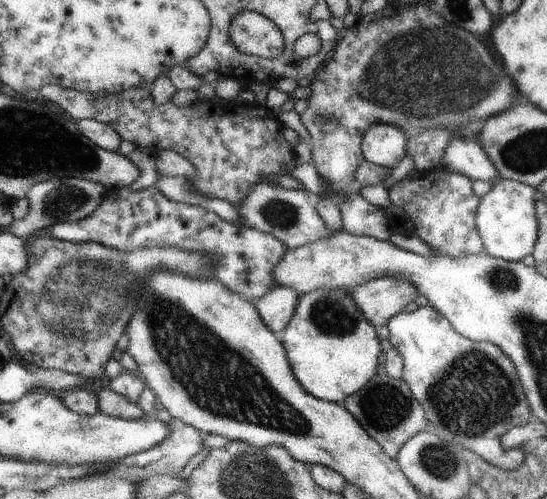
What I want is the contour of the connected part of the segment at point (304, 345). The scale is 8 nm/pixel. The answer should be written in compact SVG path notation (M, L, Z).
M317 288L302 295L297 302L295 314L279 336L295 378L311 396L319 400L342 404L376 375L379 354L382 351L380 339L373 324L365 318L351 298L349 288Z

